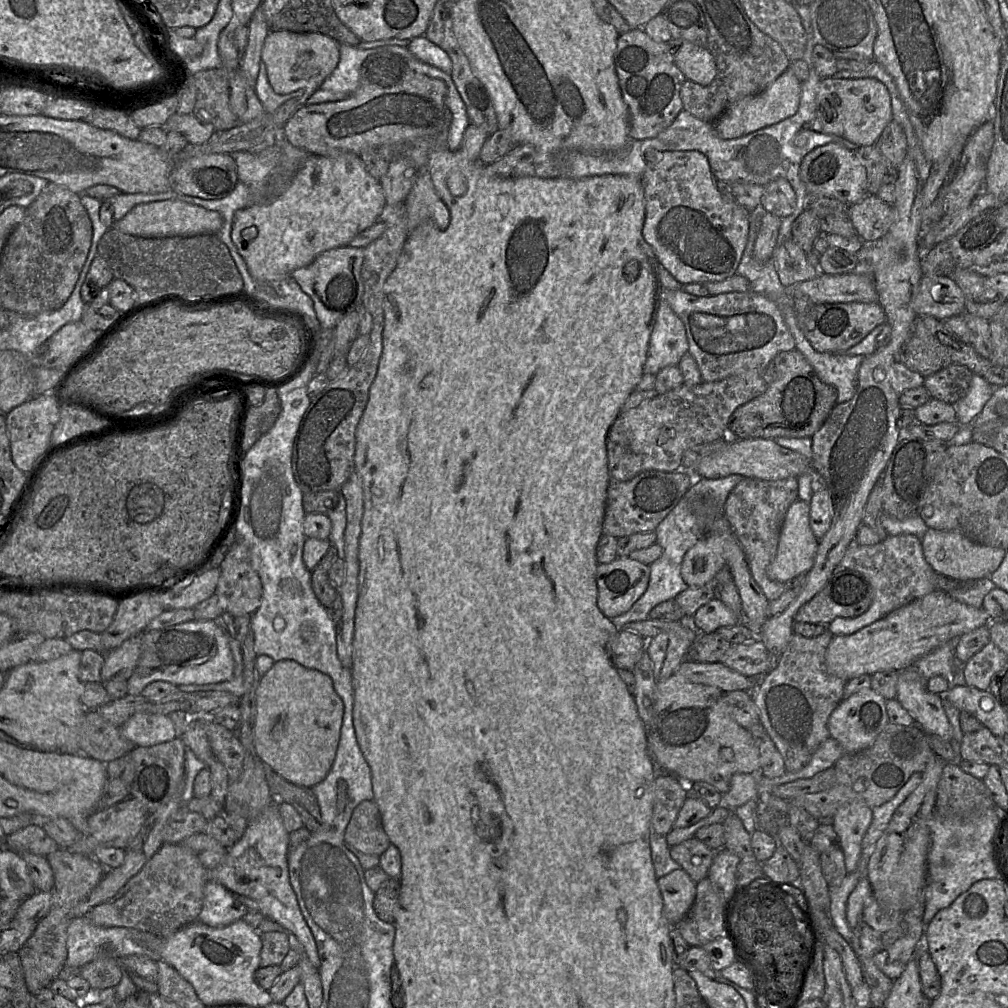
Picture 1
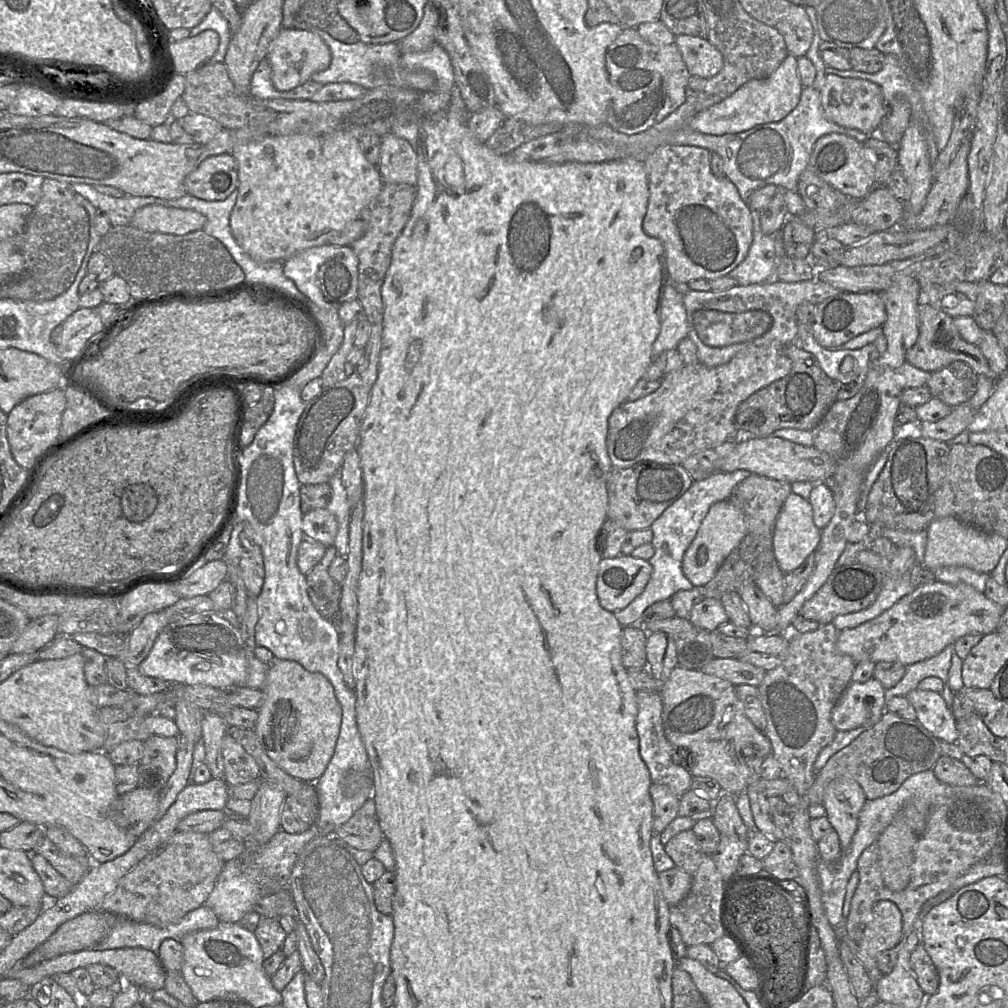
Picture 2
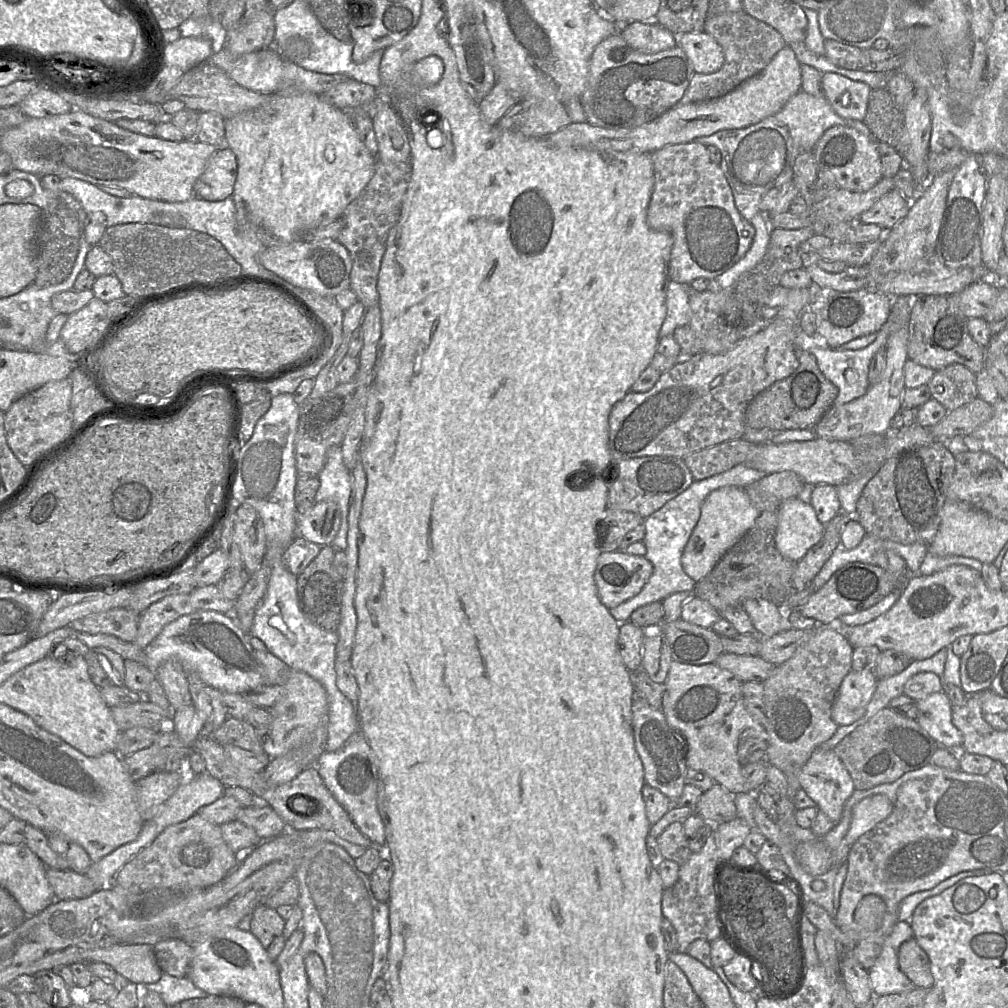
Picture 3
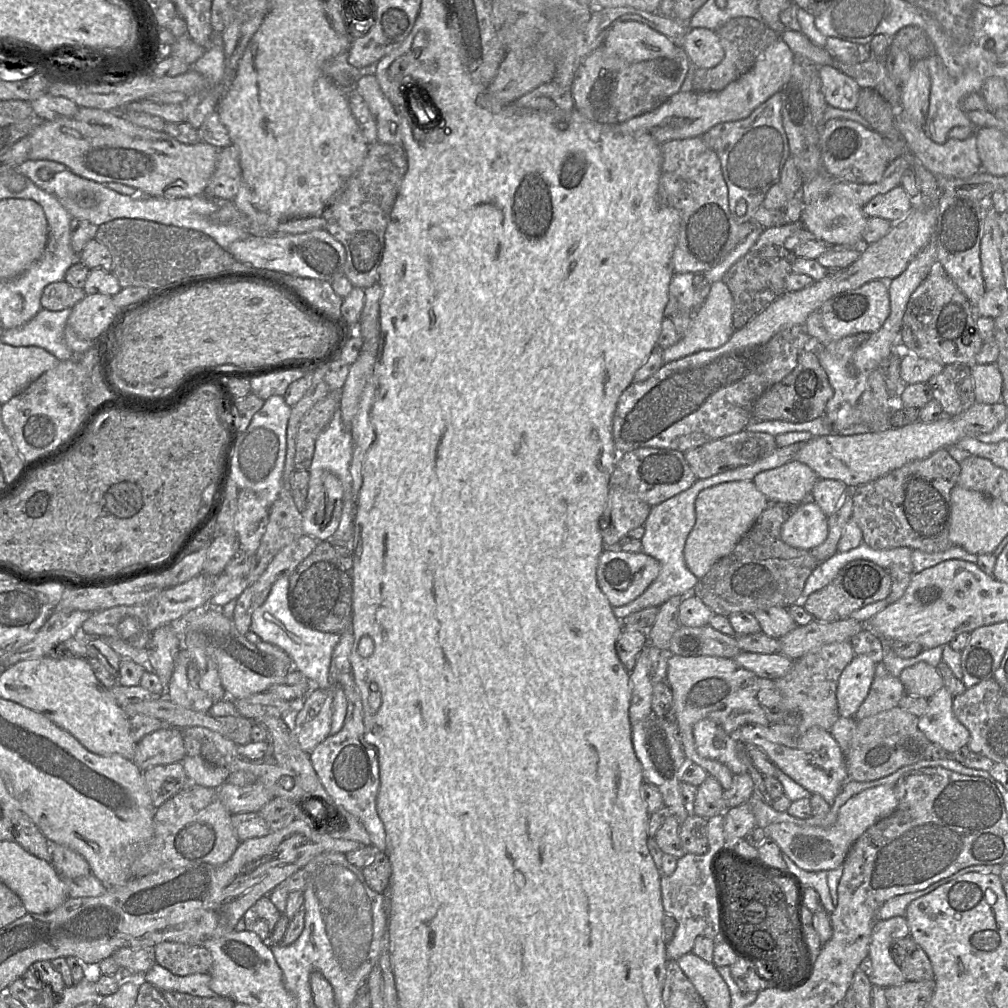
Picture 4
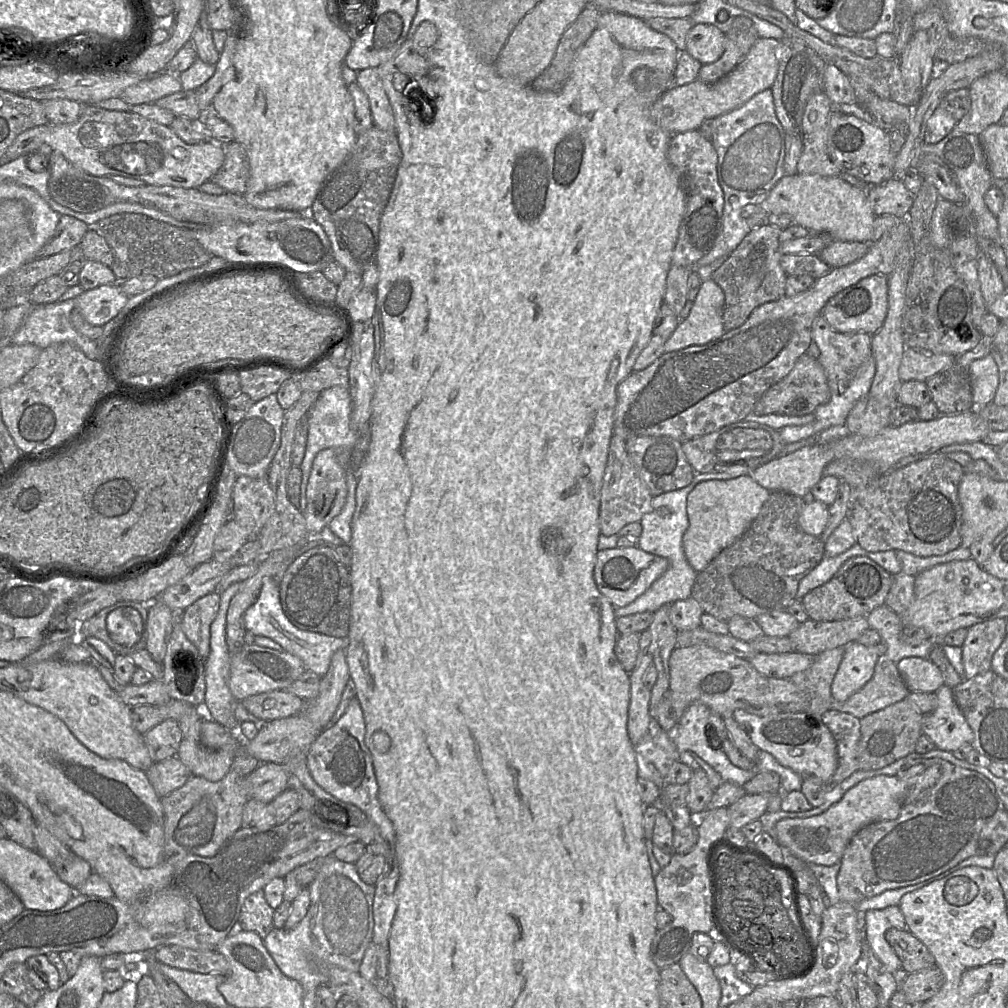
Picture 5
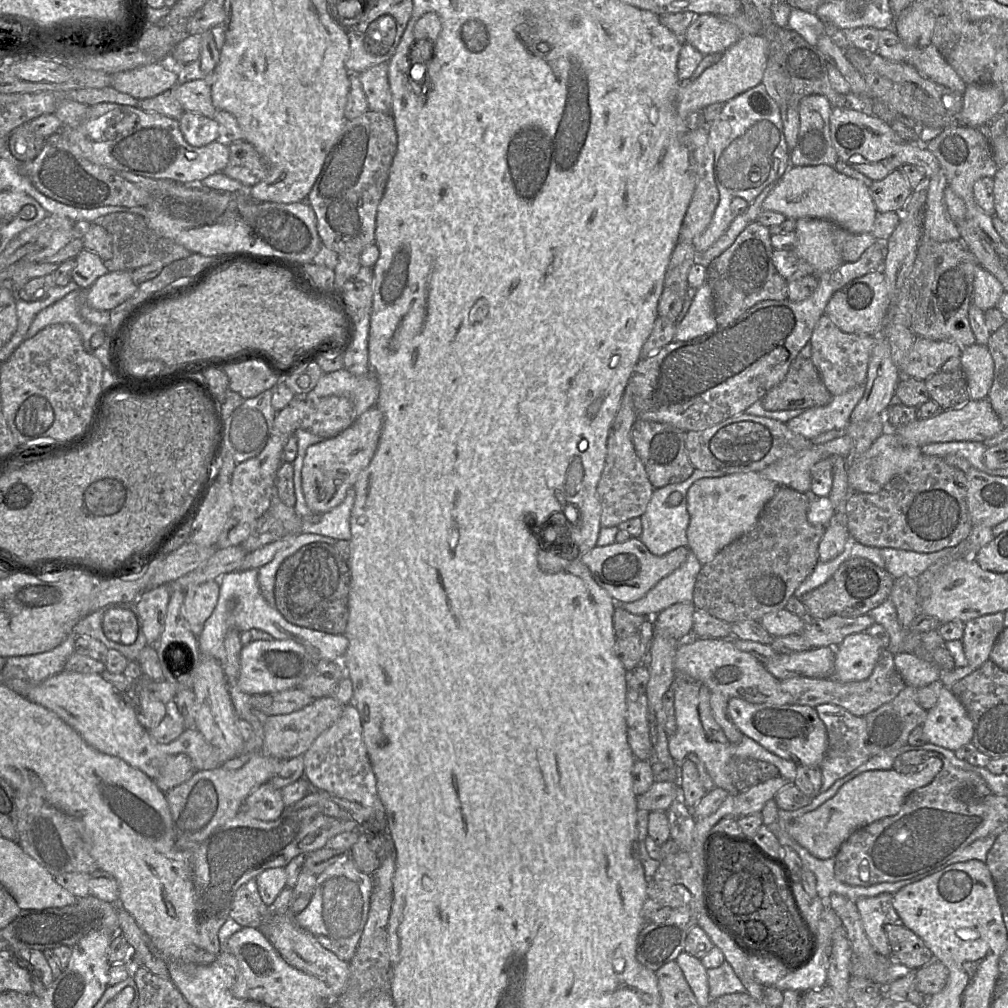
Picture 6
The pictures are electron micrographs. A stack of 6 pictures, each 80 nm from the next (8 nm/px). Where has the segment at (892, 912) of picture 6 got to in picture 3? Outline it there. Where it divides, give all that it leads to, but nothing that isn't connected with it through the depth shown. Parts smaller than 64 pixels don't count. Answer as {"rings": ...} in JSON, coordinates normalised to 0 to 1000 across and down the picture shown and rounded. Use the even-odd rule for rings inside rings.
{"rings":[[[891,913],[874,938],[874,943],[861,962],[865,982],[869,989],[901,984],[908,978],[893,962],[891,942],[894,937],[906,931],[901,914]]]}

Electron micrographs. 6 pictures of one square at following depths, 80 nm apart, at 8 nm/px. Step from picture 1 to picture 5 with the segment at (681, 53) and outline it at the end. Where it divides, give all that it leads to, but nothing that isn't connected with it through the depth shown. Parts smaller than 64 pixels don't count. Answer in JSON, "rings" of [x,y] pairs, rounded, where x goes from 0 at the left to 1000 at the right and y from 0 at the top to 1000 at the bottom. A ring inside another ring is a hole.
{"rings":[[[689,24],[681,37],[680,50],[696,64],[715,58],[720,44],[720,34],[708,25]]]}

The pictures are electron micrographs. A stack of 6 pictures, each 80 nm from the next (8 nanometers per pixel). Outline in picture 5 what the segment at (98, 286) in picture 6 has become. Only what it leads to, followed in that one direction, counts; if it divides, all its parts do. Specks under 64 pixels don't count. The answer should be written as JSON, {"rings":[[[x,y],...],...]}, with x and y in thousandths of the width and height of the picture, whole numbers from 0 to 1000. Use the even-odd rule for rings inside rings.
{"rings":[[[118,281],[101,283],[90,288],[78,288],[73,296],[73,305],[82,316],[92,323],[102,323],[116,313],[127,300]]]}

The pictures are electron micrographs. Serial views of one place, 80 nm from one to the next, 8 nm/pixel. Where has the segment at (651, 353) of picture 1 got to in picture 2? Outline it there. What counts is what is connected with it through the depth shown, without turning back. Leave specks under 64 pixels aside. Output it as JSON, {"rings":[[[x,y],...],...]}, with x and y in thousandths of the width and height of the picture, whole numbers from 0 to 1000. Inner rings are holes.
{"rings":[[[662,283],[660,286],[656,298],[655,317],[656,327],[648,342],[650,355],[661,347],[672,346],[675,338],[684,333],[678,293],[667,283]]]}

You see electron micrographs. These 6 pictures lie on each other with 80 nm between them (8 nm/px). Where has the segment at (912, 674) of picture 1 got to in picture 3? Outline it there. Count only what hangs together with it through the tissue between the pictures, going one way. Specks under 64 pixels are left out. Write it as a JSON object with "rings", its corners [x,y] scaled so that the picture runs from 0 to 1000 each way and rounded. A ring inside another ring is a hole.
{"rings":[[[937,686],[909,694],[911,717],[938,742],[955,738],[955,728],[945,717],[945,700]]]}

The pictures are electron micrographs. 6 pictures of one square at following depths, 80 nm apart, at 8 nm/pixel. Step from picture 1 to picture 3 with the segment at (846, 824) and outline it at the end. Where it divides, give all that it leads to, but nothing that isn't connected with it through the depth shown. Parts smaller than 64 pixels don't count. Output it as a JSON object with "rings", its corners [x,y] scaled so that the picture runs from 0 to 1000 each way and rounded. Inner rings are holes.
{"rings":[[[811,742],[793,768],[795,782],[827,817],[835,811],[837,799],[848,785],[843,767],[826,743]]]}

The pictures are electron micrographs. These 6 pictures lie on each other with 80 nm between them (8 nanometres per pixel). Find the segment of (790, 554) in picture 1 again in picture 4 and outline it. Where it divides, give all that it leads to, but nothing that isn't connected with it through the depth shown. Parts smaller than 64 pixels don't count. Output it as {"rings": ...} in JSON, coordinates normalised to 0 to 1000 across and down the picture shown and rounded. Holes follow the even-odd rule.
{"rings":[[[810,498],[793,500],[775,525],[775,535],[780,540],[804,547],[814,541],[820,531],[821,512]]]}

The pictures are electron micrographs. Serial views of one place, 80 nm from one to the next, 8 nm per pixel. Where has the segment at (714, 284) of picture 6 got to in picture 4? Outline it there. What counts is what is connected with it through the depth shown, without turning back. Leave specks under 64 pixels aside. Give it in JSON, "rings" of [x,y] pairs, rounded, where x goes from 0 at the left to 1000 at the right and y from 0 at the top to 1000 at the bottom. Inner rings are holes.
{"rings":[[[795,220],[757,227],[751,240],[740,253],[733,257],[717,274],[716,279],[727,295],[727,323],[733,327],[759,308],[779,290],[780,275],[786,271],[786,263],[791,256],[779,244],[780,238],[799,226]]]}

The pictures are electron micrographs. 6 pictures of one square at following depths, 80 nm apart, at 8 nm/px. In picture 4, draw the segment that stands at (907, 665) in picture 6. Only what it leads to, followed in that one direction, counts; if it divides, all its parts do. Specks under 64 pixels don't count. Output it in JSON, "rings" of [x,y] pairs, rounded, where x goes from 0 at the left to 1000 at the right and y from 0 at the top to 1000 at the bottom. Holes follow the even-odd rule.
{"rings":[[[911,657],[898,663],[893,669],[893,675],[899,688],[920,693],[937,682],[931,663],[919,657]]]}

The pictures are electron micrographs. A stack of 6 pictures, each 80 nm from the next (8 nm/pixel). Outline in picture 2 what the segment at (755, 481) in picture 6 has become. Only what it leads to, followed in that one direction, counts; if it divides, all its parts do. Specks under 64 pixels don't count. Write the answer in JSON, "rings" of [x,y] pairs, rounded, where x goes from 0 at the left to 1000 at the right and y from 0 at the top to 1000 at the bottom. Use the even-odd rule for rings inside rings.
{"rings":[[[724,496],[707,500],[677,556],[677,566],[688,582],[696,583],[705,576],[718,556],[734,540],[741,529],[737,508]]]}

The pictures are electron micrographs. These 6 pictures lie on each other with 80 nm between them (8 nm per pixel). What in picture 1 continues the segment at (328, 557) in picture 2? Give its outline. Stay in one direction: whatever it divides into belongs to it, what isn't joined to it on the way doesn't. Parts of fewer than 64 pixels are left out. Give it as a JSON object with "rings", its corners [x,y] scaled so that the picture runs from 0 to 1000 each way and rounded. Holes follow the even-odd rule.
{"rings":[[[327,542],[315,561],[309,566],[309,581],[313,591],[324,605],[330,603],[334,584],[326,574],[326,565],[329,560],[335,555],[334,545]]]}

